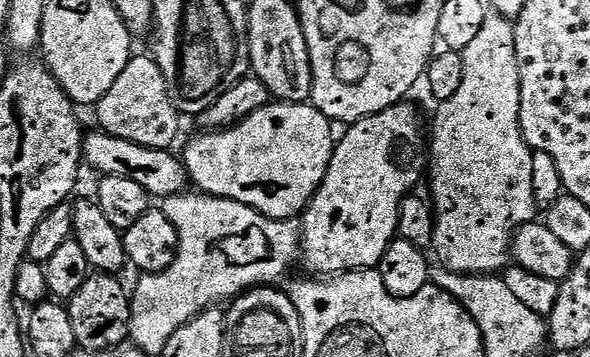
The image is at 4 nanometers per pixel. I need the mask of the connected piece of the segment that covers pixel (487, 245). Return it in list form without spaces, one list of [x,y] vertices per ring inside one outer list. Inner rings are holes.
[[[491,19],[486,24],[486,34],[475,36],[462,53],[464,55],[464,79],[462,88],[450,96],[439,107],[440,115],[436,118],[436,144],[431,145],[431,153],[434,155],[434,166],[436,162],[436,176],[432,182],[432,198],[434,213],[436,216],[436,241],[434,250],[440,253],[440,258],[445,267],[460,274],[495,275],[503,271],[510,262],[510,251],[514,246],[514,235],[525,223],[533,221],[537,217],[538,203],[534,196],[534,164],[532,163],[533,151],[524,140],[524,133],[520,131],[520,65],[516,59],[516,39],[508,39],[506,28],[501,21]]]

